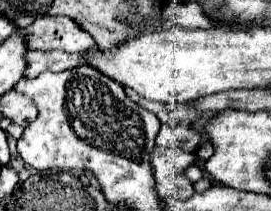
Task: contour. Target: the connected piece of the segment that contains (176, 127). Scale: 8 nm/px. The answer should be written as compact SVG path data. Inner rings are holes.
M124 89L126 95L136 101L140 107L152 111L158 119L160 119L160 131L156 137L156 145L162 147L178 147L182 151L196 151L196 145L200 143L200 137L196 137L196 131L190 129L190 123L200 115L200 113L186 113L188 103L186 105L176 105L172 109L172 113L168 113L168 105L164 103L156 103L150 99L144 99L140 95L136 95L136 91L128 91Z

